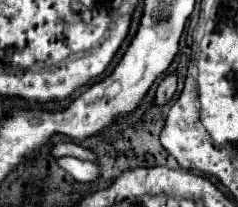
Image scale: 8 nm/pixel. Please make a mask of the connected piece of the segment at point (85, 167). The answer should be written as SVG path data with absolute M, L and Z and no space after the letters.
M60 157L58 159L58 165L62 169L66 169L80 183L92 183L100 175L100 169L98 169L96 163L82 161L82 159L76 159L76 157Z

